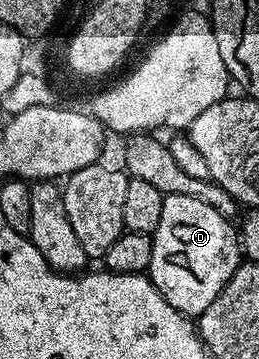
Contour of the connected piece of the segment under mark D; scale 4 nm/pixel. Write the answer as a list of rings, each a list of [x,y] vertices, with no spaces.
[[[177,192],[165,195],[162,202],[162,219],[158,222],[158,230],[151,235],[152,253],[146,275],[160,291],[162,298],[166,298],[166,302],[183,316],[199,318],[206,306],[210,306],[210,302],[214,302],[214,298],[222,294],[222,286],[226,286],[226,282],[230,282],[232,275],[240,268],[242,249],[237,229],[232,223],[229,217],[218,214],[214,206],[202,202],[202,198],[190,198],[190,194]]]

